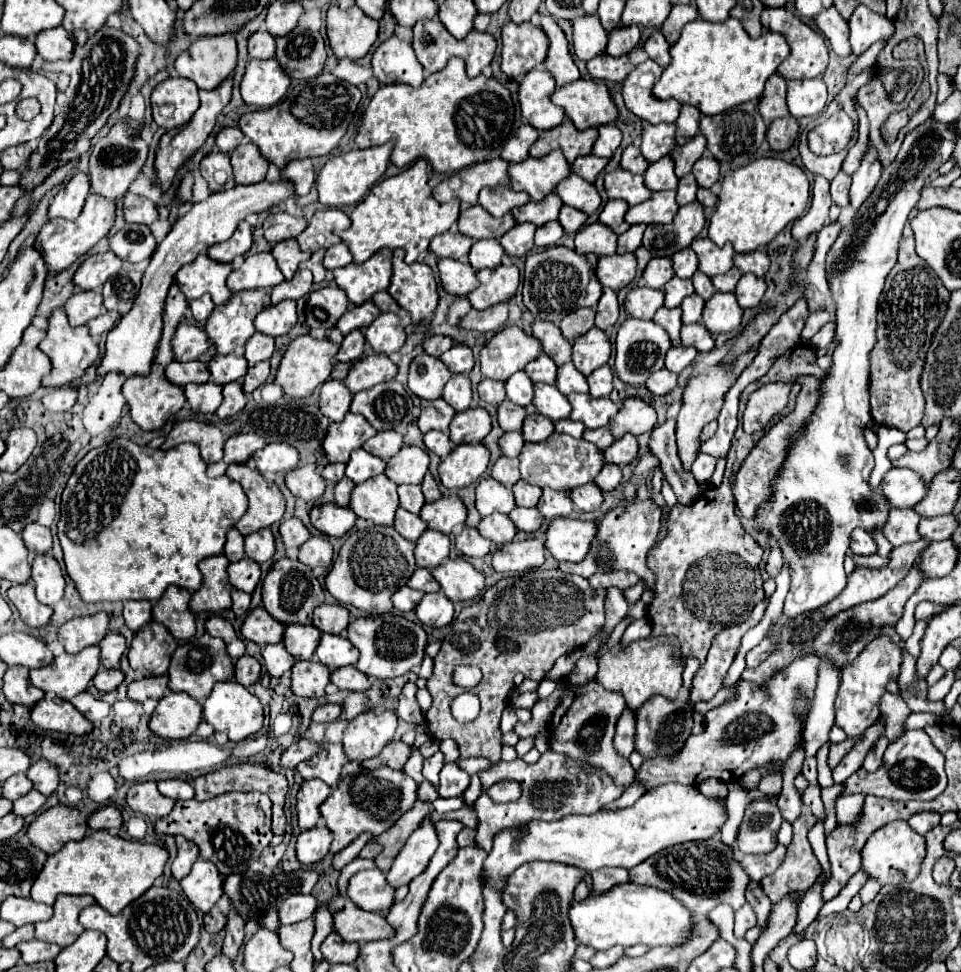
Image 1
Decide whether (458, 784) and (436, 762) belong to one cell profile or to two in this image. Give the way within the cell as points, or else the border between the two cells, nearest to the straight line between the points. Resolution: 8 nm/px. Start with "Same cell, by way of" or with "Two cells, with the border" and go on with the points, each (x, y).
Two cells, with the border (438, 789), (438, 781), (440, 781), (441, 770), (443, 769), (443, 766), (445, 766), (446, 763)

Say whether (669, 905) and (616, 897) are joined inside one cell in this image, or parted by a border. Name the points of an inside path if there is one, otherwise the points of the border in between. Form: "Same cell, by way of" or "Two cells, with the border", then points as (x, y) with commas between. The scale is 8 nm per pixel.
Same cell, by way of (636, 911)

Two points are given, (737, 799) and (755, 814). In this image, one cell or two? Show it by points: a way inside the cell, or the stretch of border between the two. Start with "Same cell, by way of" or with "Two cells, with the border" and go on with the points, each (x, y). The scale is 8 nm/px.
Two cells, with the border (735, 847), (737, 843), (738, 833), (741, 824), (743, 823), (743, 818), (745, 816), (745, 810), (747, 806), (751, 803), (751, 801)

